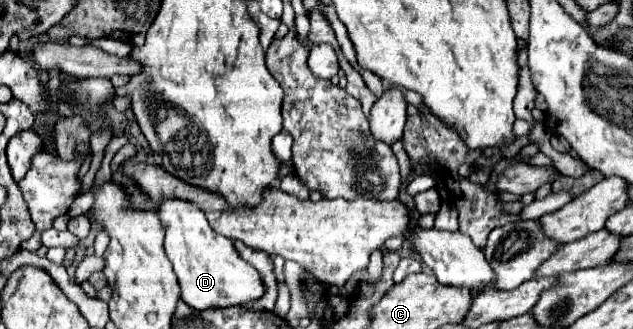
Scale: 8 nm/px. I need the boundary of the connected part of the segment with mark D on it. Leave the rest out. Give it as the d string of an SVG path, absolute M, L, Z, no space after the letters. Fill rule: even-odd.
M170 200L158 208L158 216L166 230L164 248L168 260L174 266L182 288L182 300L194 310L216 310L228 306L240 306L264 296L266 286L262 276L254 266L244 262L236 252L234 244L216 234L202 210L198 210L192 202Z

